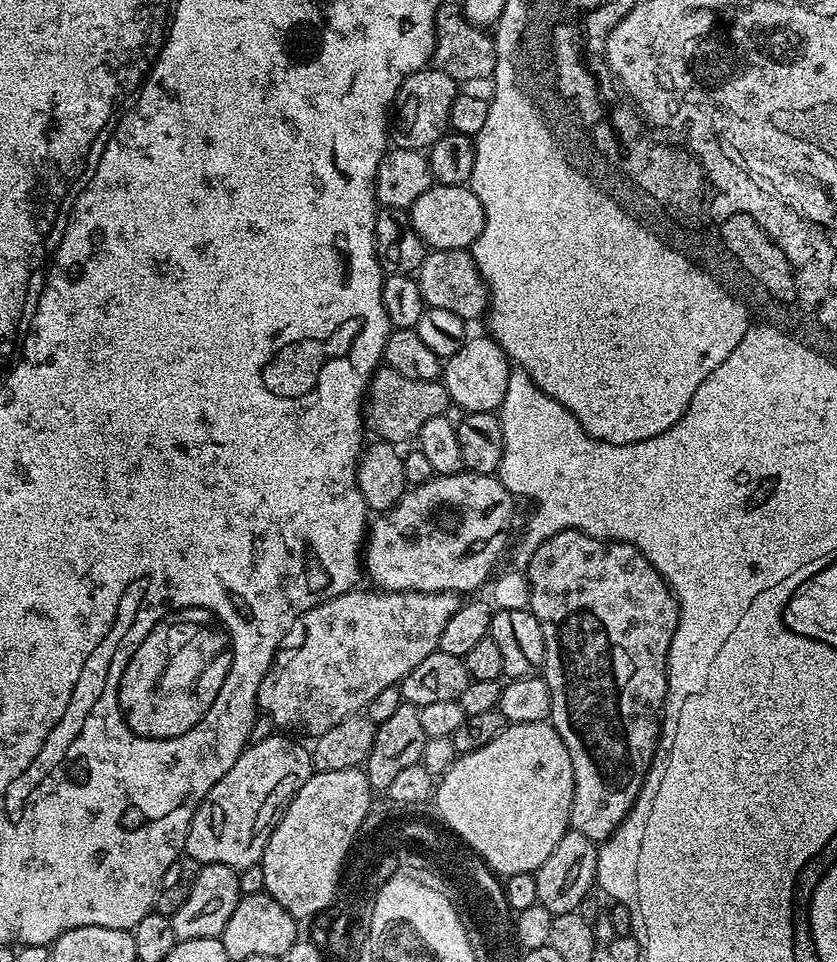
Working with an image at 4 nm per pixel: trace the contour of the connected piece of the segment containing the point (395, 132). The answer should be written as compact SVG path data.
M425 66L402 82L398 102L390 109L390 140L397 149L423 153L449 131L450 106L458 94L458 82L442 70Z

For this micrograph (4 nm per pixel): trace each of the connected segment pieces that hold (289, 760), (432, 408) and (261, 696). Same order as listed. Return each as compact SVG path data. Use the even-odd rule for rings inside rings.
M284 734L276 735L280 736L268 736L265 740L257 739L249 743L238 762L230 766L228 773L213 786L210 794L206 794L206 798L198 806L184 839L184 852L197 865L225 864L243 870L251 864L259 865L263 861L264 848L268 845L270 834L276 829L276 823L283 816L284 809L295 798L300 787L314 774L311 751L307 747L304 749L296 741L299 739L289 738Z
M381 366L372 373L366 389L366 399L362 404L362 420L373 432L373 437L381 441L403 445L403 440L415 441L420 435L422 426L430 418L445 415L450 407L448 392L443 383L437 380L420 380L418 377L408 378L398 370Z
M360 591L344 592L323 600L305 612L302 617L304 641L280 669L275 669L276 677L274 672L271 679L265 678L260 683L256 695L259 711L268 712L269 718L280 727L277 729L288 734L304 731L309 738L315 738L326 734L326 730L342 722L342 718L363 713L382 690L399 685L406 674L410 674L410 670L422 662L422 658L439 649L447 620L462 605L461 597L455 592Z

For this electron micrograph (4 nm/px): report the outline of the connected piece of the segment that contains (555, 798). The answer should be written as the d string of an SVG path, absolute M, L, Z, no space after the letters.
M539 720L538 722L518 722L517 724L509 723L507 727L501 729L492 741L476 749L473 752L464 755L457 755L454 761L443 776L439 777L438 783L434 788L434 805L440 811L440 820L444 824L450 822L455 825L455 829L463 832L468 840L472 841L471 851L480 857L484 863L501 877L507 878L514 874L522 874L523 872L535 873L536 869L542 866L542 862L546 862L546 858L550 858L550 850L554 850L554 846L558 846L558 842L566 834L572 823L572 803L574 802L574 766L570 760L570 750L566 748L566 742L563 741L558 730L548 720Z

